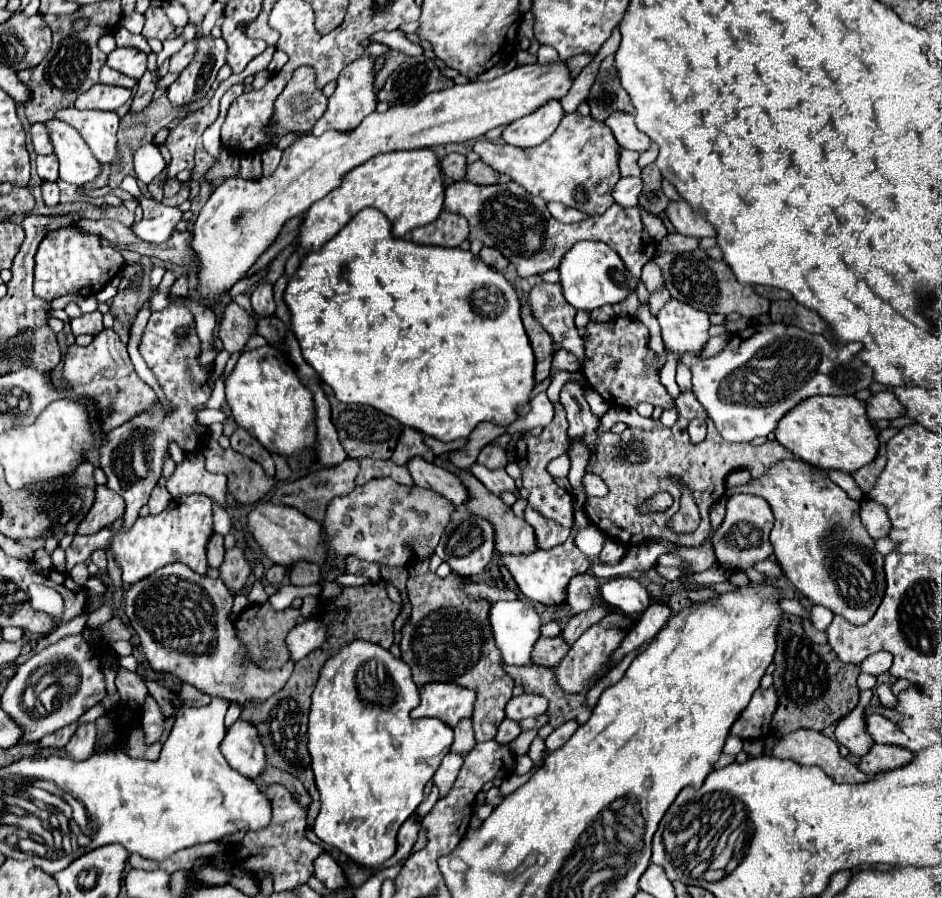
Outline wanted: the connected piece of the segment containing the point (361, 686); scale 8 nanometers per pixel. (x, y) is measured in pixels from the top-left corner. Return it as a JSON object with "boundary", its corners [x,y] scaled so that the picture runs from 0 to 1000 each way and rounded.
{"boundary":[[[375,713],[349,733],[341,744],[332,768],[326,804],[326,835],[334,873],[341,884],[341,904],[332,927],[345,940],[360,944],[379,962],[385,962],[396,971],[419,951],[421,924],[449,893],[449,878],[460,866],[481,826],[481,813],[470,804],[462,800],[438,802],[434,797],[443,784],[445,766],[436,755],[434,742],[413,724],[387,713]]]}

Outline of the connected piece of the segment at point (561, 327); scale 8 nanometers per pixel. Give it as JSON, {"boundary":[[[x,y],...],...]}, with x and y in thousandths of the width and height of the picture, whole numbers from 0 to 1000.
{"boundary":[[[574,314],[562,325],[562,341],[568,356],[585,372],[587,381],[608,392],[619,403],[619,379],[610,365],[610,343],[596,327],[596,316]]]}

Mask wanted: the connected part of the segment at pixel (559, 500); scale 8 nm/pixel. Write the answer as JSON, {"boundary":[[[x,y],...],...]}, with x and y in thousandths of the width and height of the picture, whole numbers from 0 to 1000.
{"boundary":[[[591,448],[589,450],[589,465],[585,472],[581,472],[576,477],[576,481],[572,486],[557,486],[547,501],[547,512],[555,523],[555,543],[562,546],[562,555],[559,559],[572,568],[579,577],[585,577],[589,581],[593,581],[600,588],[608,586],[608,552],[602,546],[596,546],[585,528],[581,526],[581,517],[583,512],[596,508],[602,503],[602,470],[600,470],[600,454]]]}

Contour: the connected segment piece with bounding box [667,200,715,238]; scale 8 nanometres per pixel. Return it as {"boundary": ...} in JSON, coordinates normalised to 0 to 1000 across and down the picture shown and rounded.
{"boundary":[[[727,223],[712,225],[708,241],[710,241],[712,249],[717,252],[717,256],[725,263],[736,263],[736,265],[759,263],[759,254],[746,241],[738,238]]]}

